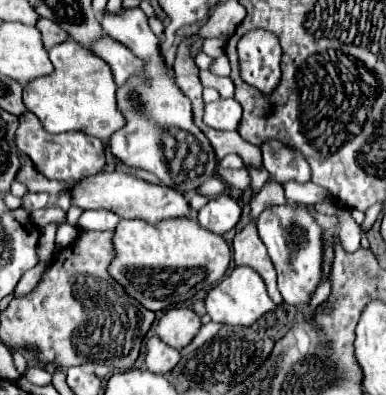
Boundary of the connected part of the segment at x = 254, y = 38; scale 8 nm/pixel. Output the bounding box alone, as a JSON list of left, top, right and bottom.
[238,30,282,94]

